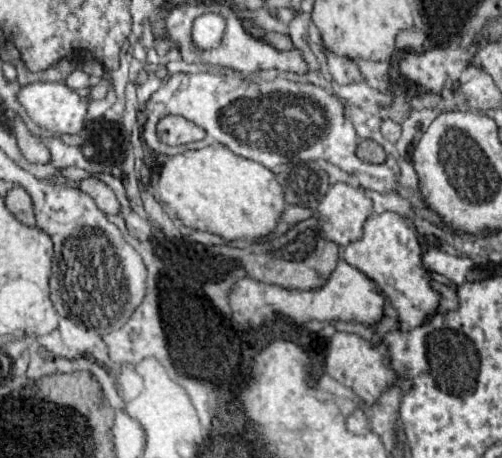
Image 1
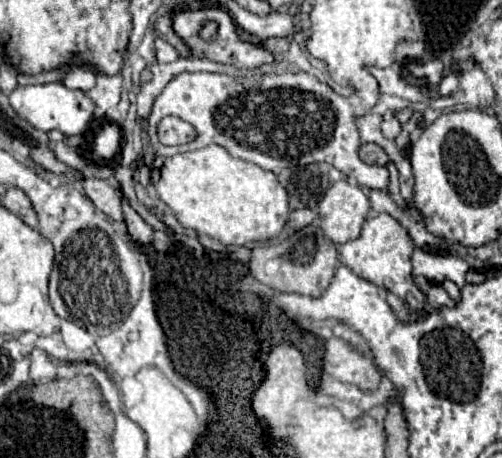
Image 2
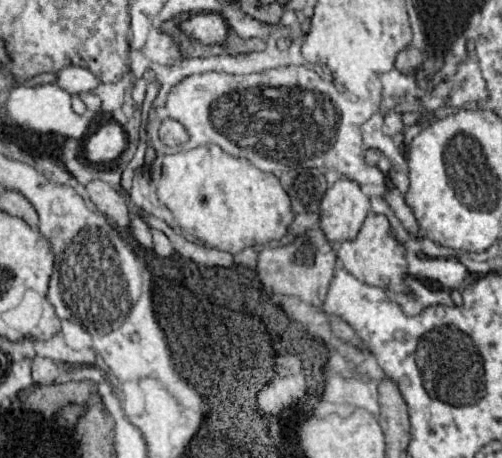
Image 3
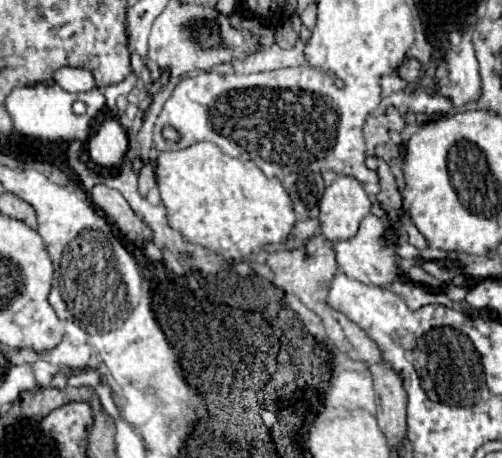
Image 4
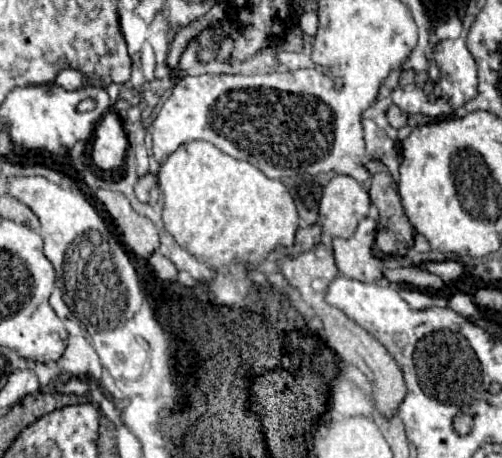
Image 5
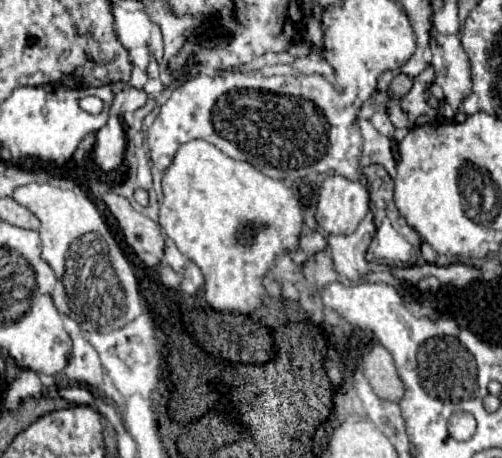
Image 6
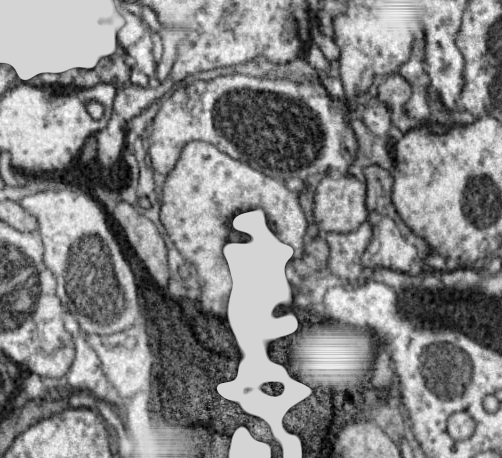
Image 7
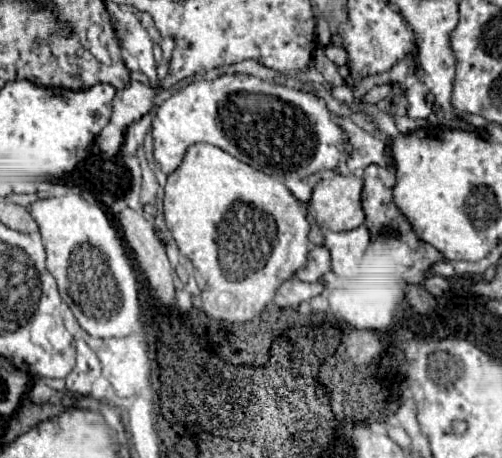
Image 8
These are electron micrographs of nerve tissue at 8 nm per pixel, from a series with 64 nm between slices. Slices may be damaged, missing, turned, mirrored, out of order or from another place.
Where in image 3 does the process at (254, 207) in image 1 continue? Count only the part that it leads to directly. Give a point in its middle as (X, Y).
(229, 204)

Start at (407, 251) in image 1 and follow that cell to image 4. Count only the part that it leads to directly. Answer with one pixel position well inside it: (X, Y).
(370, 258)

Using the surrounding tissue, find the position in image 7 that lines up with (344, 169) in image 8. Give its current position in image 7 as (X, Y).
(344, 169)

